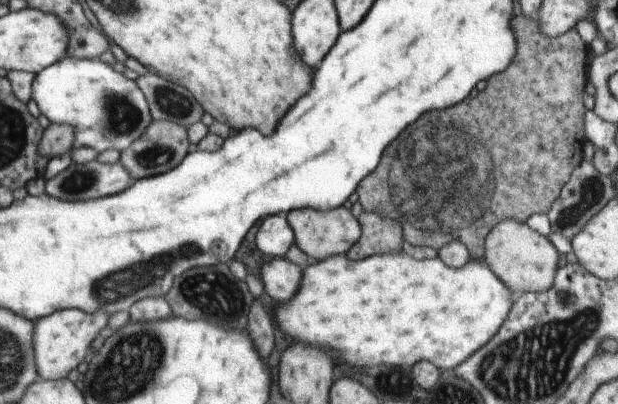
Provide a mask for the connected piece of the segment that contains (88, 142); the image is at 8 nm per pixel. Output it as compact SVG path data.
M66 57L53 63L36 74L31 97L52 123L73 127L76 147L92 147L98 153L114 148L126 151L154 120L138 84L98 59Z

